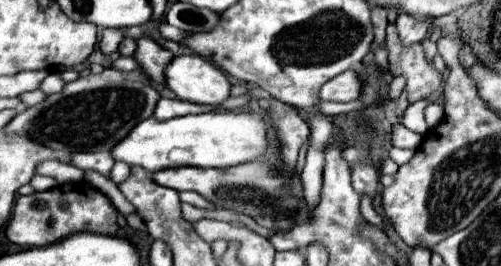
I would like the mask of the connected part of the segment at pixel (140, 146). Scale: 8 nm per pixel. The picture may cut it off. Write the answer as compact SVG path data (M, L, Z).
M208 112L198 116L180 116L166 122L148 118L134 126L134 130L112 150L114 160L140 164L148 172L160 172L180 166L202 168L230 168L258 160L266 154L266 122L254 112Z

